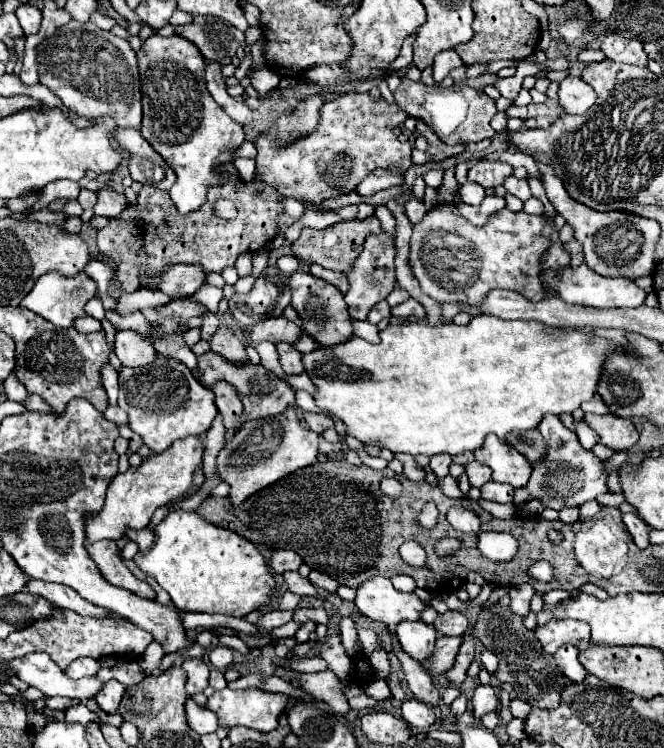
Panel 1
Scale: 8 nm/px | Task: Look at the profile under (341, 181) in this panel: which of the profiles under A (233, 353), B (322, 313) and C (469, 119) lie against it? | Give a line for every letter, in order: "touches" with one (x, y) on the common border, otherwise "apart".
A: apart
B: apart
C: touches (401, 108)

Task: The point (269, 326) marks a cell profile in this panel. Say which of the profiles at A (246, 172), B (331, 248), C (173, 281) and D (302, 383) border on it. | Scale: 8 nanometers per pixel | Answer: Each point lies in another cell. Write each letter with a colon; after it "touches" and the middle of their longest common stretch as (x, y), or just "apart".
A: apart
B: apart
C: apart
D: apart

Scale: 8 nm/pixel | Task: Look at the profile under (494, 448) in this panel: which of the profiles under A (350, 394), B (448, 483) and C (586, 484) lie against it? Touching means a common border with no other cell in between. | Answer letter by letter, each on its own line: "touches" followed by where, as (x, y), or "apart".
A: touches (486, 437)
B: apart
C: touches (528, 480)

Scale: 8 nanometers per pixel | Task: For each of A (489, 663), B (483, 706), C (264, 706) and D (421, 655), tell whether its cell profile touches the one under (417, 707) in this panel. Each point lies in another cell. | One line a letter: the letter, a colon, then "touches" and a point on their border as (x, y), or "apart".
A: apart
B: apart
C: apart
D: apart

